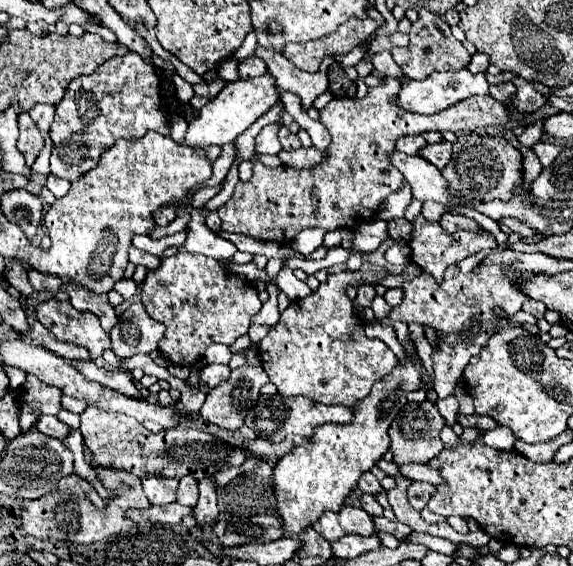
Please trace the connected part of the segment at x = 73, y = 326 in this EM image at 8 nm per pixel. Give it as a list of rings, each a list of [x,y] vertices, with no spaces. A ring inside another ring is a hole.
[[[56,297],[36,305],[36,319],[58,341],[68,341],[78,347],[86,347],[90,361],[110,349],[110,335],[102,329],[100,319],[90,311],[76,311],[70,301],[58,301]]]

